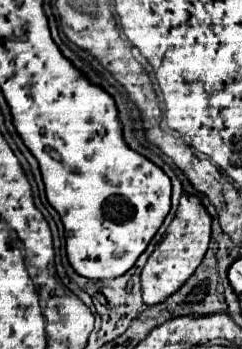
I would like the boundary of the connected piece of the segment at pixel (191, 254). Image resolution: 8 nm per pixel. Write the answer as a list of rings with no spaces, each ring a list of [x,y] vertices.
[[[183,193],[179,201],[179,209],[175,213],[175,219],[167,227],[165,239],[155,247],[155,253],[151,253],[149,263],[145,263],[141,271],[141,289],[143,289],[143,301],[147,305],[157,305],[165,301],[171,293],[175,293],[199,267],[207,245],[211,237],[211,215],[203,207],[197,195]]]

